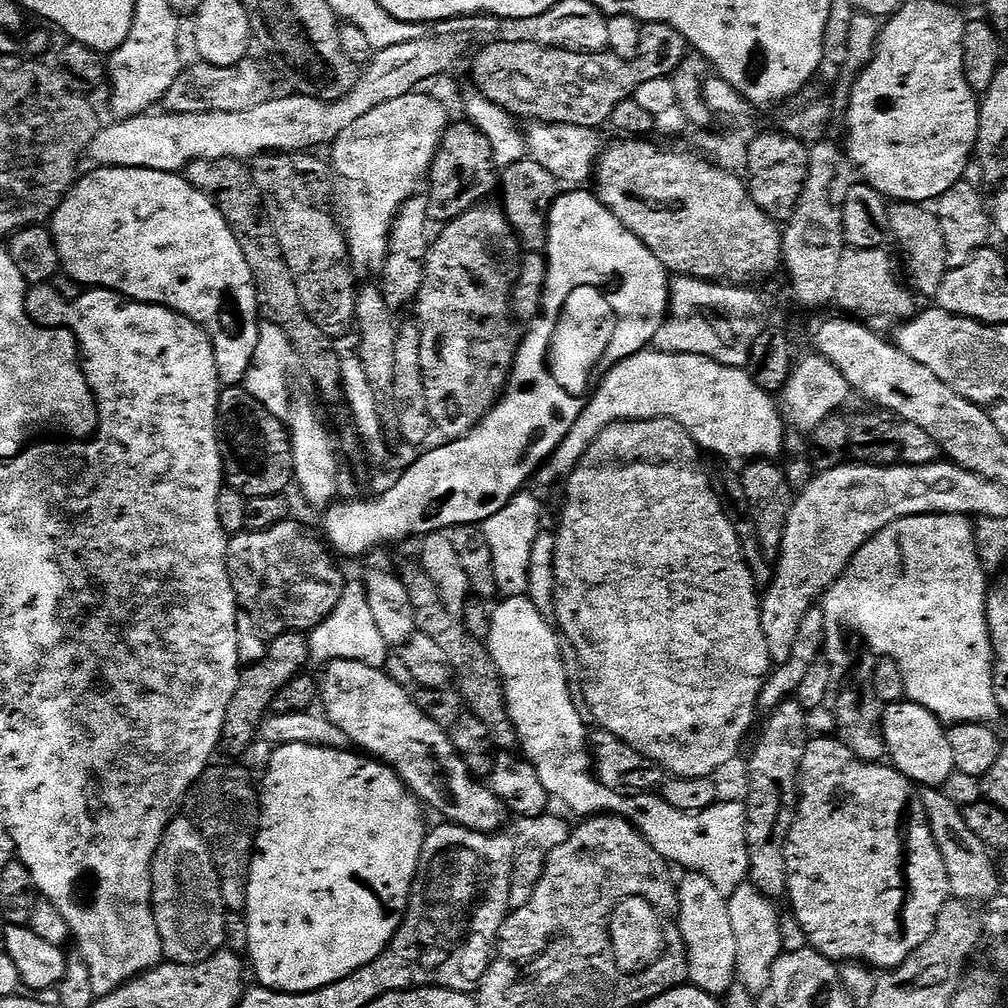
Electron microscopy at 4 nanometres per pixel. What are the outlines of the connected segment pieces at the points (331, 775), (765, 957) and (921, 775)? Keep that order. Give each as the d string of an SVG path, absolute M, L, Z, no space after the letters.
M282 744L273 752L276 753L269 758L268 773L264 776L264 792L262 788L259 793L260 826L246 873L248 889L242 893L242 916L248 922L246 956L250 961L251 971L252 968L256 971L255 983L259 987L268 988L271 992L317 992L318 989L330 986L374 962L387 950L397 930L402 926L404 915L408 912L408 901L412 898L418 879L420 862L426 852L425 809L422 807L422 801L387 764L369 758L359 751L323 748L321 745L312 744Z
M745 884L739 887L728 900L730 920L733 923L734 936L736 937L738 949L738 962L736 973L739 983L748 986L767 987L777 960L783 955L780 917L775 904L755 885Z
M903 703L888 704L884 708L883 726L891 767L898 769L917 786L940 788L956 772L945 725L921 704Z

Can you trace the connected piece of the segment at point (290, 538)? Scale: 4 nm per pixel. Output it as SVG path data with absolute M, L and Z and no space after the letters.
M285 518L264 532L245 530L239 535L233 535L228 541L229 568L232 571L236 599L241 609L261 629L273 632L273 637L280 637L284 633L311 633L337 608L347 591L348 578L345 578L325 541L317 536L310 529L295 524L292 518Z

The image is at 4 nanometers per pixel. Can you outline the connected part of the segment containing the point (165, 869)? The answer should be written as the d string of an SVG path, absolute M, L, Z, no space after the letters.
M177 815L162 834L162 842L154 854L152 863L152 913L158 926L158 934L162 938L165 957L171 963L201 964L227 945L230 912L226 907L226 900L224 904L220 880L222 881L222 873L216 867L208 841L187 815Z

